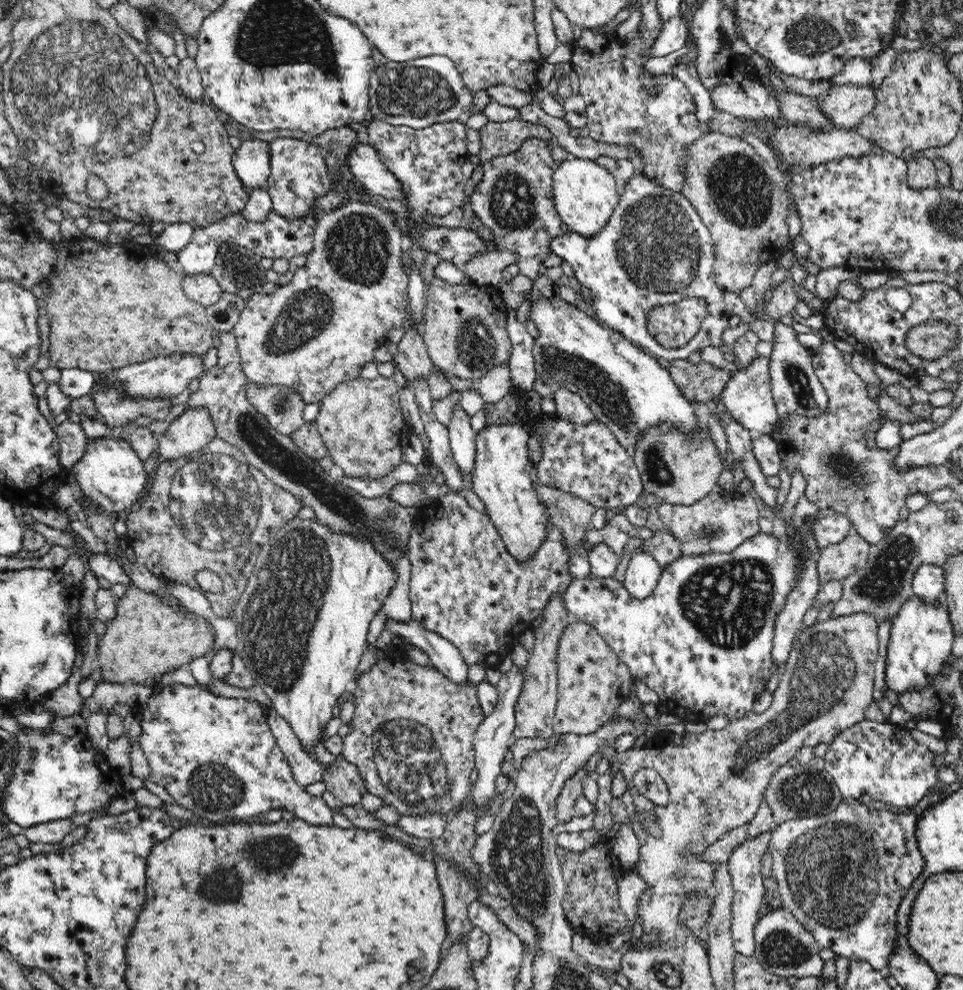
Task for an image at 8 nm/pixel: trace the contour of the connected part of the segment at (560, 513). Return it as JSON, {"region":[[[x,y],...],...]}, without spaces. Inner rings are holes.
{"region":[[[536,478],[532,485],[538,496],[549,506],[550,521],[561,533],[559,538],[567,546],[567,550],[571,553],[577,552],[578,542],[592,528],[592,514],[596,512],[596,507],[572,493],[540,484]]]}

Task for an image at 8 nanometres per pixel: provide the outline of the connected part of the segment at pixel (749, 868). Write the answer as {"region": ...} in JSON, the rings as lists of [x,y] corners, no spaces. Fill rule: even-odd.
{"region":[[[774,828],[768,832],[762,832],[756,838],[746,838],[745,841],[732,852],[728,858],[728,870],[730,871],[733,884],[732,900],[732,941],[738,954],[745,956],[755,956],[755,936],[754,929],[758,922],[758,910],[762,904],[764,896],[764,883],[761,874],[761,860],[764,853],[767,852],[767,846],[770,842],[770,834]]]}

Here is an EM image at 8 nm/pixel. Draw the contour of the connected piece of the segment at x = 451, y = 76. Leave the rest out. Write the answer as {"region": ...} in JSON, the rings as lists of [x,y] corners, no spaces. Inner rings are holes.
{"region":[[[425,56],[408,62],[388,61],[372,70],[369,80],[369,112],[394,126],[420,130],[436,122],[464,120],[474,104],[473,92],[464,84],[448,56]]]}

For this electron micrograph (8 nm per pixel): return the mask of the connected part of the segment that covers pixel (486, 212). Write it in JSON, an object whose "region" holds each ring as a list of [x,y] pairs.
{"region":[[[528,138],[520,150],[491,158],[482,162],[483,177],[471,195],[472,210],[483,225],[492,229],[494,243],[499,250],[510,250],[518,257],[520,273],[530,280],[539,278],[539,269],[542,262],[552,253],[550,244],[554,238],[570,232],[570,228],[562,222],[555,208],[553,196],[552,176],[558,168],[551,155],[551,144],[541,138]]]}

